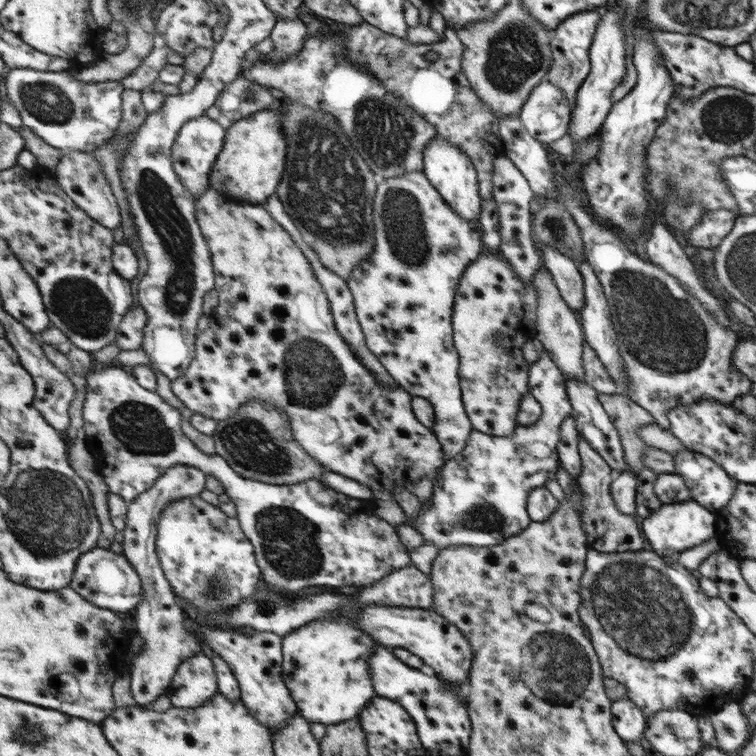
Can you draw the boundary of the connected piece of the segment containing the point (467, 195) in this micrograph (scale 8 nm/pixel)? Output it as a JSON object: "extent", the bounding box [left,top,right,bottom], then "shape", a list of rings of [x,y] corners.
{"extent":[423,136,480,218],"shape":[[[436,136],[425,150],[423,173],[443,195],[443,198],[461,216],[467,218],[480,218],[480,196],[478,196],[478,171],[475,163],[471,161],[466,153],[448,139]]]}

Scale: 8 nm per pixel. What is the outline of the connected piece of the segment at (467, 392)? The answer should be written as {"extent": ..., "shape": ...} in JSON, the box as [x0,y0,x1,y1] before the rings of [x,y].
{"extent":[451,250,538,437],"shape":[[[484,250],[480,256],[468,265],[460,280],[454,297],[451,326],[453,344],[459,355],[459,378],[461,398],[466,404],[471,425],[476,431],[482,431],[497,437],[506,437],[518,429],[519,410],[522,399],[530,390],[531,364],[525,360],[523,347],[535,339],[538,321],[538,287],[532,285],[532,279],[524,281],[516,273],[511,262],[502,253]]]}

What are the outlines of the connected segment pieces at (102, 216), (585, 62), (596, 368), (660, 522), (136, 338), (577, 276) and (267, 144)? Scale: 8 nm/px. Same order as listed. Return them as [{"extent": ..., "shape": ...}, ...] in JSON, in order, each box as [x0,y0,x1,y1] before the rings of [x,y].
[{"extent":[53,150,124,228],"shape":[[[68,150],[62,157],[59,166],[53,171],[58,184],[73,198],[92,218],[111,228],[118,228],[124,222],[122,207],[108,175],[104,172],[102,163],[94,153],[81,150]]]},{"extent":[547,12,600,106],"shape":[[[579,12],[572,14],[570,18],[563,21],[558,28],[552,31],[553,40],[551,46],[554,54],[554,64],[551,72],[547,74],[548,82],[555,83],[568,96],[572,106],[578,104],[578,90],[590,76],[591,72],[591,46],[594,44],[597,30],[599,30],[600,12]]]},{"extent":[582,343,619,395],"shape":[[[584,343],[582,355],[584,367],[586,368],[585,382],[598,394],[619,395],[619,387],[610,377],[604,364],[598,359],[596,352]]]},{"extent":[641,498,717,553],"shape":[[[691,498],[686,502],[663,504],[662,508],[656,510],[656,513],[644,518],[641,532],[653,551],[670,550],[670,552],[681,553],[684,550],[702,546],[712,537],[717,536],[716,521],[714,512]]]},{"extent":[117,306,150,351],"shape":[[[144,306],[136,307],[124,317],[123,325],[117,339],[122,351],[143,349],[145,333],[150,320],[148,310]]]},{"extent":[542,245,587,313],"shape":[[[542,245],[542,250],[542,261],[554,276],[567,305],[576,313],[583,312],[584,305],[587,304],[586,286],[578,263],[575,259],[548,245]]]},{"extent":[212,110,286,203],"shape":[[[264,110],[239,120],[227,132],[224,152],[216,161],[212,173],[212,189],[223,191],[241,202],[262,203],[275,194],[282,179],[286,156],[286,133],[282,128],[282,116],[277,110]]]}]

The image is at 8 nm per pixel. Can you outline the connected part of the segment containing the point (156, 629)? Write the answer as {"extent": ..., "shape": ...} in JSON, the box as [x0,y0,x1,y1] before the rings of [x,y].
{"extent":[124,465,208,706],"shape":[[[178,465],[174,466],[172,469],[168,470],[166,474],[164,474],[163,477],[159,478],[159,481],[155,483],[154,488],[147,490],[145,494],[141,494],[138,498],[136,498],[135,501],[129,504],[129,514],[128,514],[128,522],[127,522],[127,529],[125,532],[125,538],[124,538],[124,548],[126,548],[126,555],[129,559],[131,559],[132,564],[136,567],[136,570],[138,570],[138,574],[142,576],[144,580],[144,590],[147,592],[144,593],[143,602],[137,607],[137,630],[136,633],[142,639],[144,639],[144,648],[142,648],[142,652],[134,658],[132,667],[130,670],[132,670],[133,674],[133,683],[132,683],[132,692],[134,692],[134,698],[140,702],[140,705],[147,706],[148,704],[152,702],[156,702],[159,700],[160,697],[164,696],[164,694],[168,694],[168,692],[171,690],[172,684],[175,682],[175,676],[178,674],[180,670],[180,665],[184,664],[184,661],[188,660],[189,658],[195,657],[198,654],[205,654],[208,652],[206,649],[206,646],[204,645],[204,640],[200,638],[198,634],[196,634],[195,630],[191,627],[191,621],[190,621],[190,614],[186,610],[186,607],[181,605],[179,603],[179,596],[175,593],[175,587],[172,586],[172,583],[170,582],[170,579],[167,577],[167,573],[164,570],[163,567],[163,560],[160,558],[159,554],[159,536],[160,536],[160,520],[163,520],[164,516],[164,509],[168,509],[168,505],[172,505],[172,501],[176,501],[176,499],[184,498],[184,497],[198,497],[204,490],[206,490],[206,482],[208,482],[208,476],[206,476],[206,473],[204,473],[200,468],[194,467],[194,466],[184,466],[184,465]]]}

